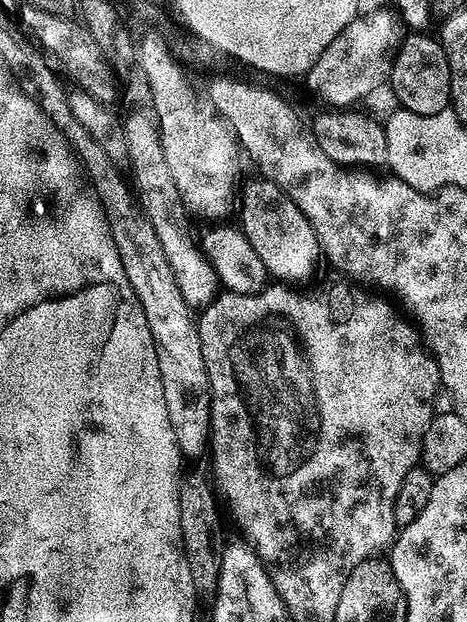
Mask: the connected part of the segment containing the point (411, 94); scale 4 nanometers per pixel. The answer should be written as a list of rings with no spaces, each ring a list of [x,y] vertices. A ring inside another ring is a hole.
[[[409,32],[402,37],[393,55],[387,79],[388,89],[393,89],[397,97],[396,105],[419,116],[431,116],[435,112],[450,109],[451,76],[447,68],[447,56],[440,41],[436,37],[428,38],[427,35],[425,32]]]

